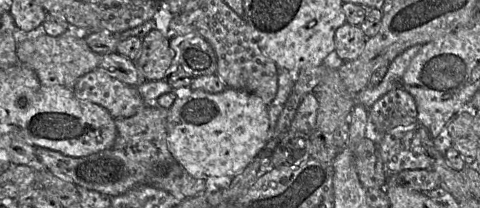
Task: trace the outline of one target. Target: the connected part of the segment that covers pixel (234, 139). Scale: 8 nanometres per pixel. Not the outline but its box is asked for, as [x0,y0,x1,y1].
[165,87,269,178]

